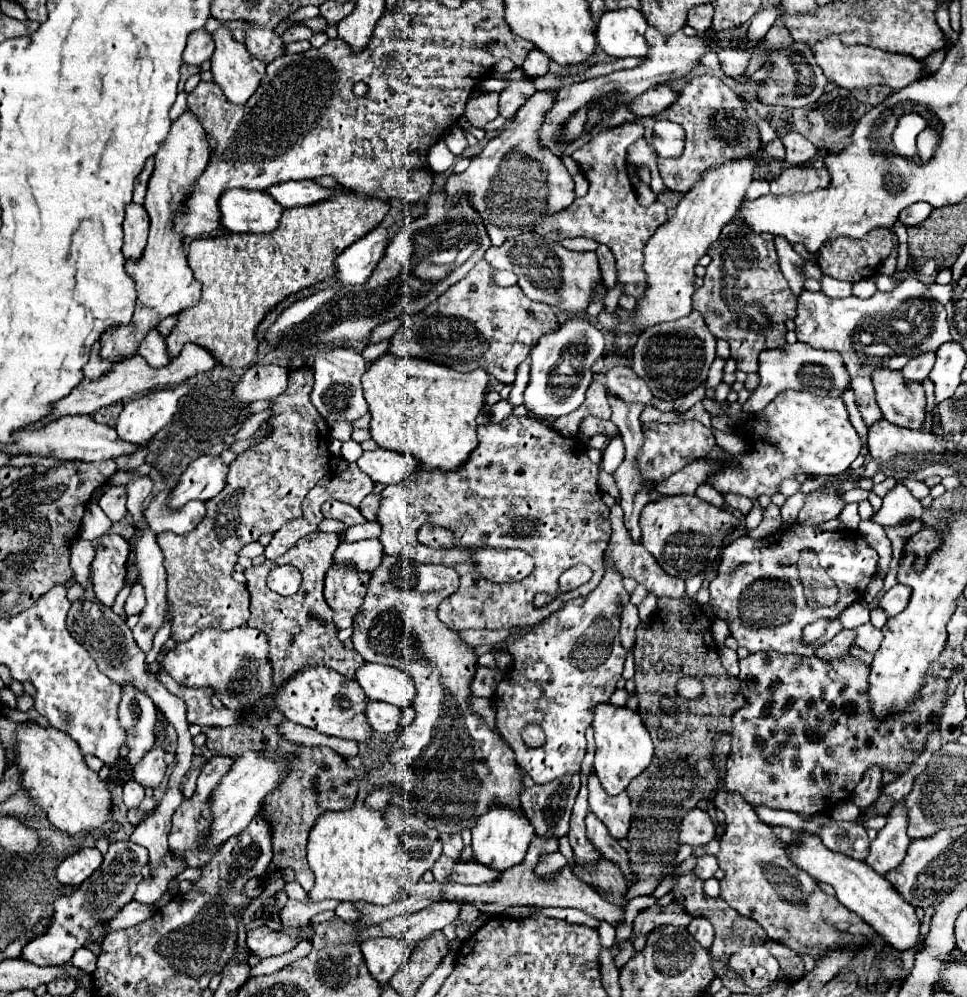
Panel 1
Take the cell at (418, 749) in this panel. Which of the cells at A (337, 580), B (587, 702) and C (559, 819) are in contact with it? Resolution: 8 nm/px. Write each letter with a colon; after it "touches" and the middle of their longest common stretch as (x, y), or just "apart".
A: touches (362, 602)
B: touches (509, 746)
C: touches (520, 799)

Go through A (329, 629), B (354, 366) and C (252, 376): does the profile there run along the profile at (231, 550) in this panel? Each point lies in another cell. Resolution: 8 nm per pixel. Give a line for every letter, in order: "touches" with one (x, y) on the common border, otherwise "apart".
A: touches (249, 604)
B: touches (311, 399)
C: touches (286, 387)

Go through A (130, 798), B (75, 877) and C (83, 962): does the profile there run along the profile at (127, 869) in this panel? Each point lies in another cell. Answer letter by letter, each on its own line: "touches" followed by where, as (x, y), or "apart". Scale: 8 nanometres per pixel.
A: apart
B: touches (91, 875)
C: touches (75, 951)

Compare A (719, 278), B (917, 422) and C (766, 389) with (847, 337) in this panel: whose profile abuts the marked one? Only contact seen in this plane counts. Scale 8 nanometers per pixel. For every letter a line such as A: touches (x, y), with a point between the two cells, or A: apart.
A: touches (796, 308)
B: touches (873, 386)
C: touches (832, 349)

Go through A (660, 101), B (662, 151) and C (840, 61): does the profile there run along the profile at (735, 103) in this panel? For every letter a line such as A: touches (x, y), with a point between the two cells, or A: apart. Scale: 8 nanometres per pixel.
A: touches (666, 106)
B: touches (683, 136)
C: apart

